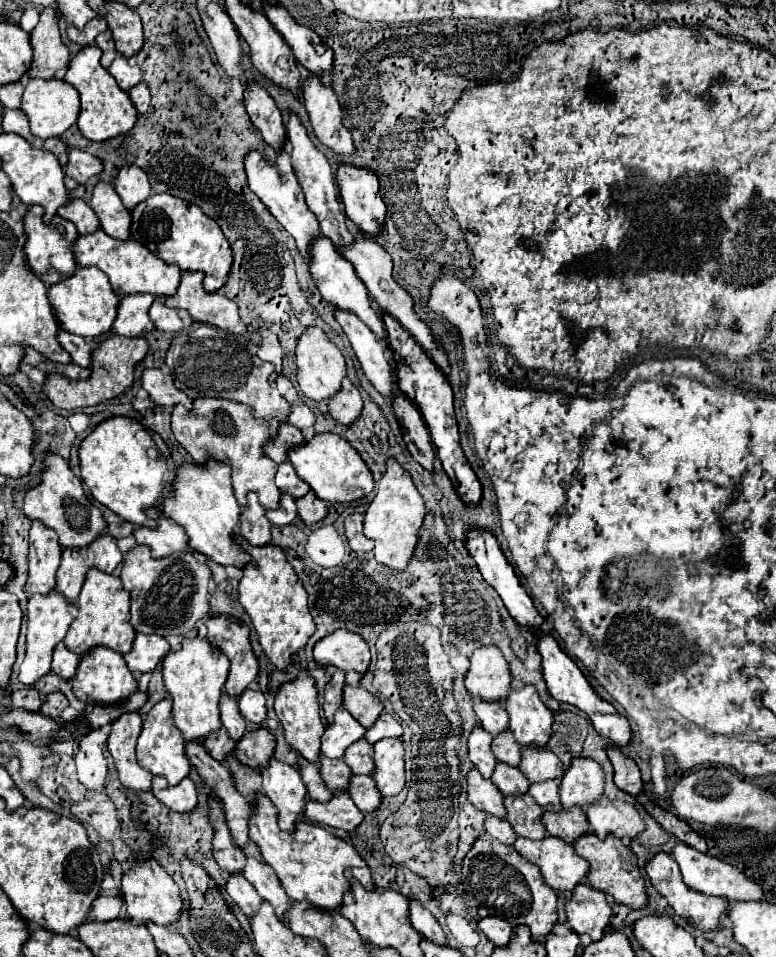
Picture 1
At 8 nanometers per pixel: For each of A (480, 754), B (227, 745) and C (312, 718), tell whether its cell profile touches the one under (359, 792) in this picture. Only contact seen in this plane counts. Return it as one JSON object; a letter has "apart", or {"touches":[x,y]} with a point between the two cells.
{"A":"apart","B":"apart","C":"apart"}

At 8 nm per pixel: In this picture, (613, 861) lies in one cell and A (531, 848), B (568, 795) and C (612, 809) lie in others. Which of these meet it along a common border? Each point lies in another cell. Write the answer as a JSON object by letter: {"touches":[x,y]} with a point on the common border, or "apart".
{"A":{"touches":[584,859]},"B":"apart","C":{"touches":[606,836]}}

